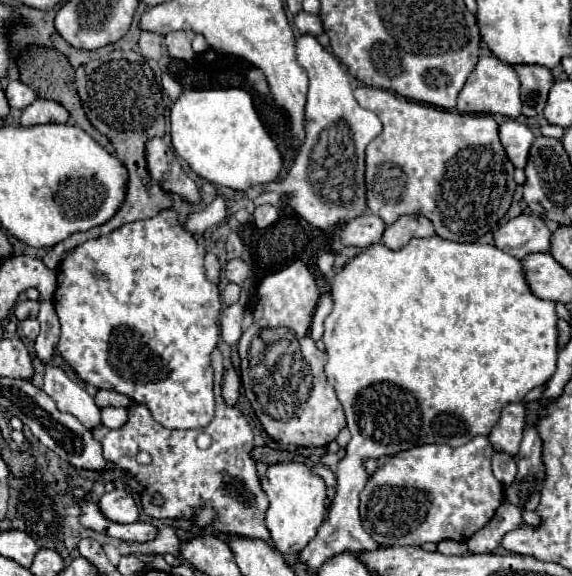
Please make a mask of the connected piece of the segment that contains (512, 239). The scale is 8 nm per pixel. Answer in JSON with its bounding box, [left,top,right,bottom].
[494,213,552,259]

